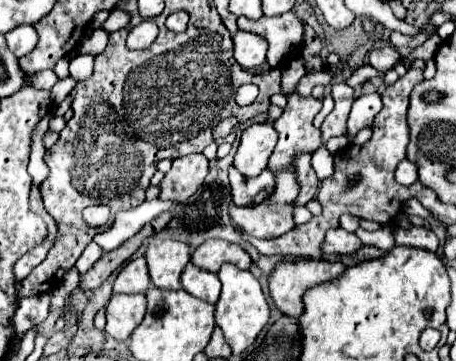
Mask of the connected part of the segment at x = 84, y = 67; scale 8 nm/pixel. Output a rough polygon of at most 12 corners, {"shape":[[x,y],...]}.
{"shape":[[91,54],[77,56],[69,64],[69,76],[83,82],[93,72]]}

